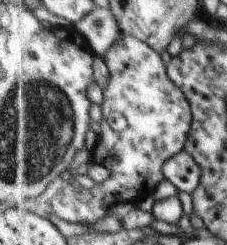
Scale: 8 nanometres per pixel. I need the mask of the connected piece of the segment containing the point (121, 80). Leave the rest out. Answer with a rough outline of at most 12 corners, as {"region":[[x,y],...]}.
{"region":[[121,35],[108,50],[93,162],[30,203],[94,224],[138,204],[186,149],[193,112],[162,56]]}

